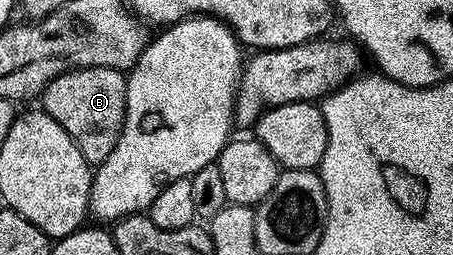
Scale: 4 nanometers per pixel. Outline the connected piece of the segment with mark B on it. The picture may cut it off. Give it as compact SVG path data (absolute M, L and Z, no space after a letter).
M73 69L54 77L41 94L43 112L57 119L63 130L87 160L88 166L97 167L109 159L109 151L117 147L127 114L127 79L118 69Z

